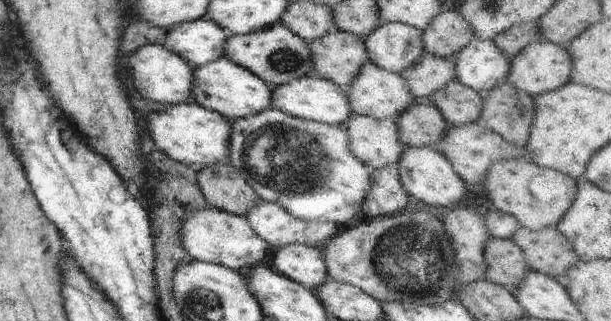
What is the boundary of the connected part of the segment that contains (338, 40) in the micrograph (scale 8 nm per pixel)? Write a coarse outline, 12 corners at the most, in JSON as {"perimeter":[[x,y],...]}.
{"perimeter":[[336,27],[307,45],[313,73],[343,90],[369,60]]}

